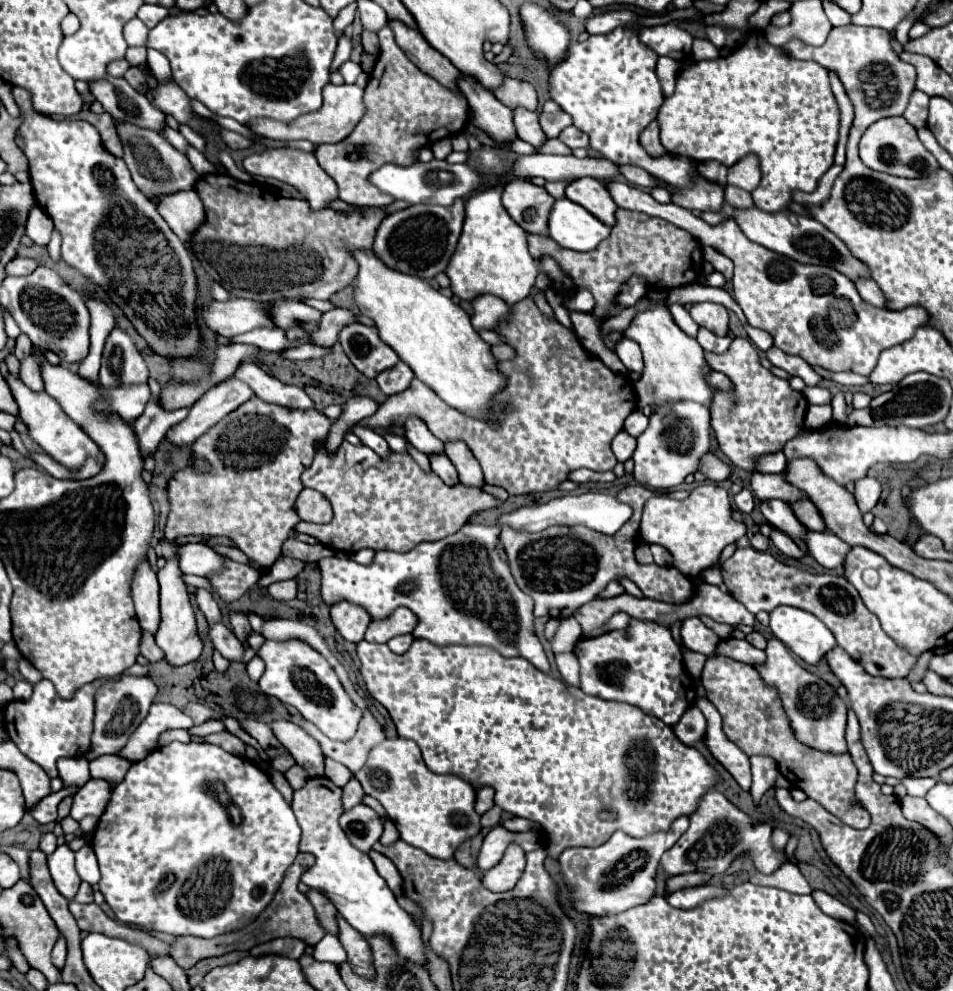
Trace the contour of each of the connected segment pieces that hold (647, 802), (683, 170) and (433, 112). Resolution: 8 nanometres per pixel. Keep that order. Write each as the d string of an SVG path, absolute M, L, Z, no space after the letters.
M414 639L412 647L410 647L406 653L402 653L402 655L392 653L392 651L388 649L388 645L368 643L368 641L360 641L360 643L356 643L356 653L358 653L358 659L360 659L360 675L362 675L364 683L366 683L366 691L368 691L376 701L380 701L380 703L388 709L388 713L390 713L390 717L392 717L392 721L394 721L394 725L396 725L396 729L398 729L398 737L412 739L412 741L416 741L416 743L418 743L418 747L422 749L422 757L424 757L426 765L428 765L428 769L430 769L430 771L434 771L434 773L456 775L456 777L460 777L460 779L468 781L472 787L484 787L484 785L494 787L494 789L496 789L496 805L498 805L500 809L504 809L504 811L508 811L508 813L512 813L512 815L516 815L516 817L524 817L524 819L536 821L536 823L540 823L540 825L544 827L544 837L548 837L548 839L544 839L544 843L546 843L548 855L552 855L554 859L562 853L562 849L564 849L564 847L578 847L578 845L580 845L580 847L596 847L596 845L602 845L602 843L606 843L606 841L610 839L610 835L612 835L614 831L624 831L624 833L626 833L626 835L630 835L630 837L646 837L646 835L652 835L652 833L658 833L658 831L668 831L668 829L670 829L670 825L674 823L674 819L678 819L678 817L682 817L682 815L690 817L690 815L696 811L696 807L698 807L700 799L702 799L710 789L714 789L714 787L716 787L716 783L718 783L718 771L716 771L716 769L714 769L714 767L704 759L704 755L702 755L698 749L688 747L688 745L684 745L680 739L676 739L676 735L674 735L672 727L668 727L666 723L662 723L662 721L660 721L660 719L656 719L654 715L646 715L644 711L640 711L640 707L634 707L634 705L628 705L628 703L604 701L604 699L598 699L598 697L586 695L586 693L582 693L578 687L566 685L564 681L554 679L552 675L546 675L546 673L538 671L532 663L528 663L528 661L526 661L526 659L522 659L522 657L506 659L506 657L502 657L500 653L492 651L490 647L482 647L482 645L480 645L480 647L476 647L476 645L474 645L474 647L460 647L460 645L452 645L452 647L438 647L438 645L434 645L434 643L428 643L426 639Z
M618 27L616 31L610 31L606 35L590 35L590 39L586 39L584 43L572 45L566 57L550 71L550 81L548 81L550 99L572 115L574 125L590 137L590 147L600 155L604 155L606 159L614 161L619 166L626 164L639 166L670 185L676 185L680 189L690 189L700 181L696 173L696 163L692 159L672 153L661 158L652 158L640 143L640 133L648 127L652 119L656 119L664 95L660 91L660 83L654 73L658 55L654 51L648 51L648 47L640 47L640 39L636 39L636 35L638 35L636 29Z
M388 23L378 31L378 39L380 55L364 89L364 103L368 109L364 119L344 141L318 145L314 151L320 167L338 183L338 197L346 203L366 207L384 207L394 201L368 183L368 175L376 171L376 167L382 163L414 163L416 149L432 145L438 139L452 137L464 131L468 123L466 99L450 93L446 87L422 73L396 45L394 31Z

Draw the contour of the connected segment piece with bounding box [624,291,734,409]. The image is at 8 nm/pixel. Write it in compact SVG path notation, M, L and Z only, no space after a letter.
M648 291L648 297L658 301L656 307L642 311L634 317L630 327L624 331L624 337L634 339L642 347L644 355L644 373L638 381L634 381L634 393L636 393L636 405L656 405L662 407L668 403L678 401L696 401L704 407L712 407L712 395L716 391L730 393L732 381L718 371L712 371L708 363L704 361L704 349L700 343L680 331L676 323L672 323L672 315L668 315L668 307L664 305L664 291Z

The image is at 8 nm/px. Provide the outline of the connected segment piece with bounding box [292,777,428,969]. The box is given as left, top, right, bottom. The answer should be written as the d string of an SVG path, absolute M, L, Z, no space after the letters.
M326 777L308 779L308 783L300 791L294 791L292 809L302 829L300 851L312 853L316 857L316 863L302 875L302 883L308 885L310 889L324 893L336 905L340 917L344 917L364 937L384 935L390 939L394 951L400 957L428 969L428 957L422 933L414 923L412 915L408 915L398 905L394 893L390 891L386 881L378 875L368 853L352 847L342 827L338 825L338 819L342 815L340 797L342 789L336 787Z

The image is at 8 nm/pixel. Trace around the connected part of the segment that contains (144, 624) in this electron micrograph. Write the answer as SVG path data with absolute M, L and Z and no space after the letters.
M148 561L140 563L136 571L136 577L132 581L132 597L140 627L154 635L160 627L160 603L156 571L148 565Z

